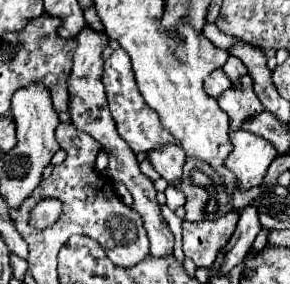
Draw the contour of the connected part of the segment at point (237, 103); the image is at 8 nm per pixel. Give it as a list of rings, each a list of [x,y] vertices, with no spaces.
[[[249,74],[241,76],[237,86],[229,86],[217,102],[231,116],[231,132],[241,126],[241,118],[261,112],[261,102],[253,90],[253,78]]]

